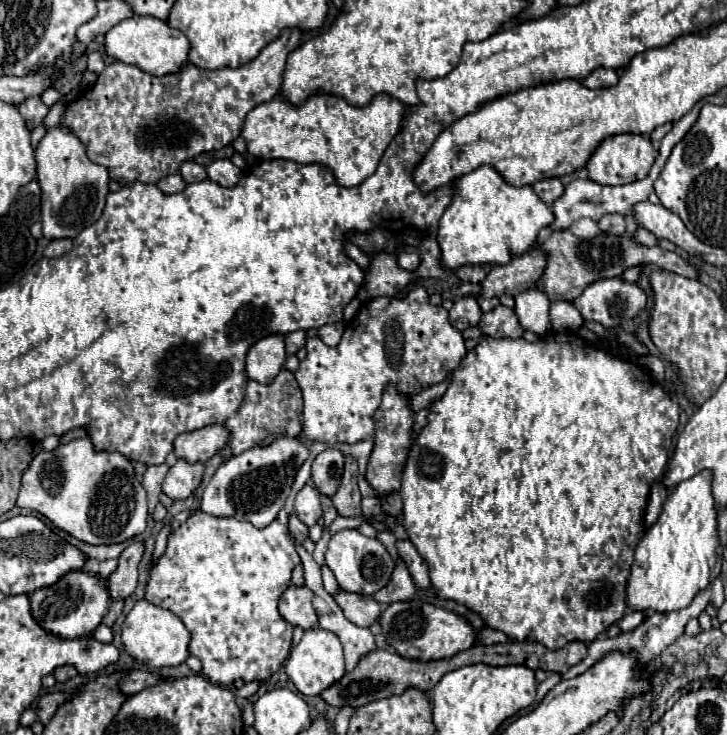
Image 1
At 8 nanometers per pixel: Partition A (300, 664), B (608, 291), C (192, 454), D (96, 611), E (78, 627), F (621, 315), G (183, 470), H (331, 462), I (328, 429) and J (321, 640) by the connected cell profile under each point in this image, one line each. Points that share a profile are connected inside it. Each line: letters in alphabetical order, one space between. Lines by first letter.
A J
B F
C
D E
G
H
I

